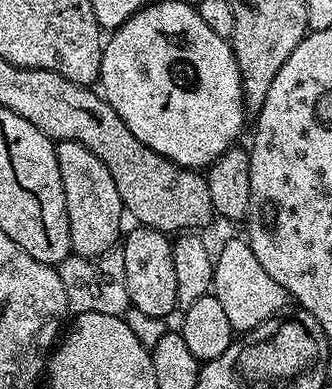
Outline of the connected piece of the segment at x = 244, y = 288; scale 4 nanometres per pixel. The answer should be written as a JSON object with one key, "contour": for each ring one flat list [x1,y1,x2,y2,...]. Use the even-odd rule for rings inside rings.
{"contour":[[247,243,230,246,228,257,218,261,214,269,214,295,222,303,230,319,230,327,237,334,248,333,266,324,286,302,284,289,274,283,266,271,262,271,262,263,254,259,254,251]]}

